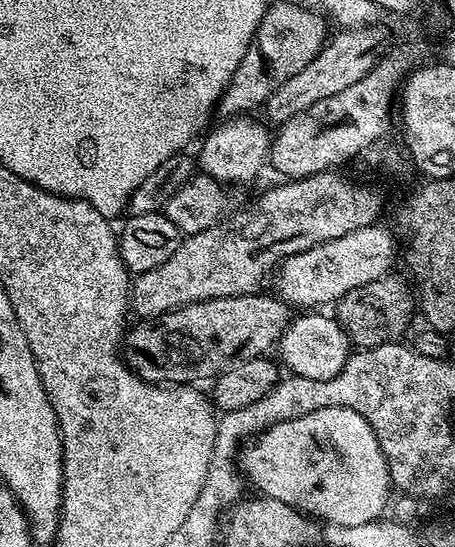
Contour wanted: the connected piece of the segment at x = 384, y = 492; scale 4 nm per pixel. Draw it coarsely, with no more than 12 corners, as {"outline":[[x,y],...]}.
{"outline":[[346,407],[264,430],[243,476],[329,525],[388,505],[388,464]]}

